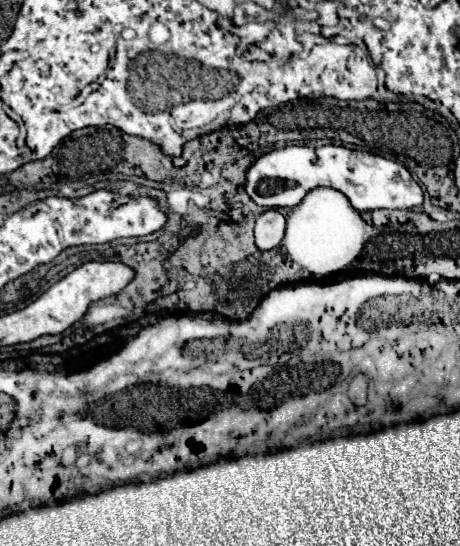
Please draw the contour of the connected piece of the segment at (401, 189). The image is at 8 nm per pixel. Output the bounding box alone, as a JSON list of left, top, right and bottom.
[246,146,422,210]

